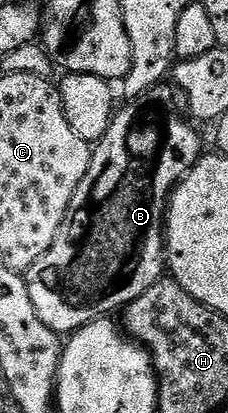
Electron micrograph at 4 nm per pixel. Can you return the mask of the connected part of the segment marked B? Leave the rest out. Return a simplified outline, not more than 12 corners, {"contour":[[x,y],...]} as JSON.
{"contour":[[168,86],[93,147],[24,272],[68,336],[160,283],[169,197],[202,158]]}

